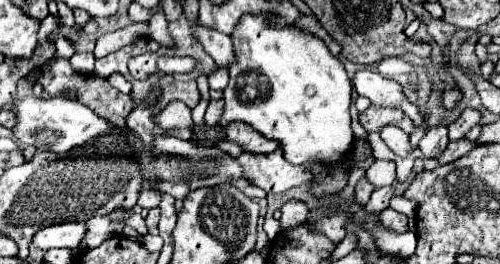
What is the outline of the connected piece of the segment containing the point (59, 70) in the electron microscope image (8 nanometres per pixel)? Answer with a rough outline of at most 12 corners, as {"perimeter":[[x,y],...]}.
{"perimeter":[[55,57],[37,81],[51,97],[73,95],[99,117],[129,129],[131,95]]}

